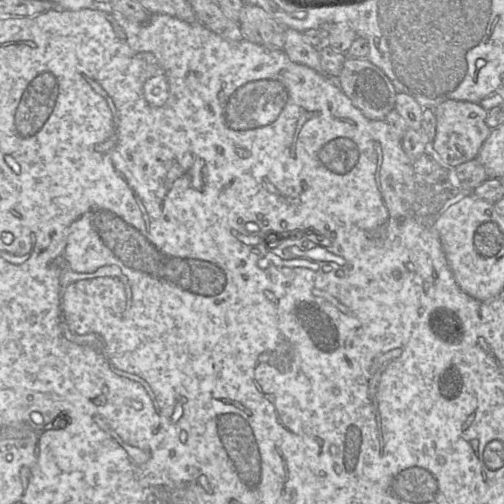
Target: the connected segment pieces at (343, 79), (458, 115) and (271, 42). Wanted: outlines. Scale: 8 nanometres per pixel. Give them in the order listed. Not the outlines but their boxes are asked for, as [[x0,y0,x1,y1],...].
[[336,57,397,120],[430,100,492,167],[238,4,285,50]]

